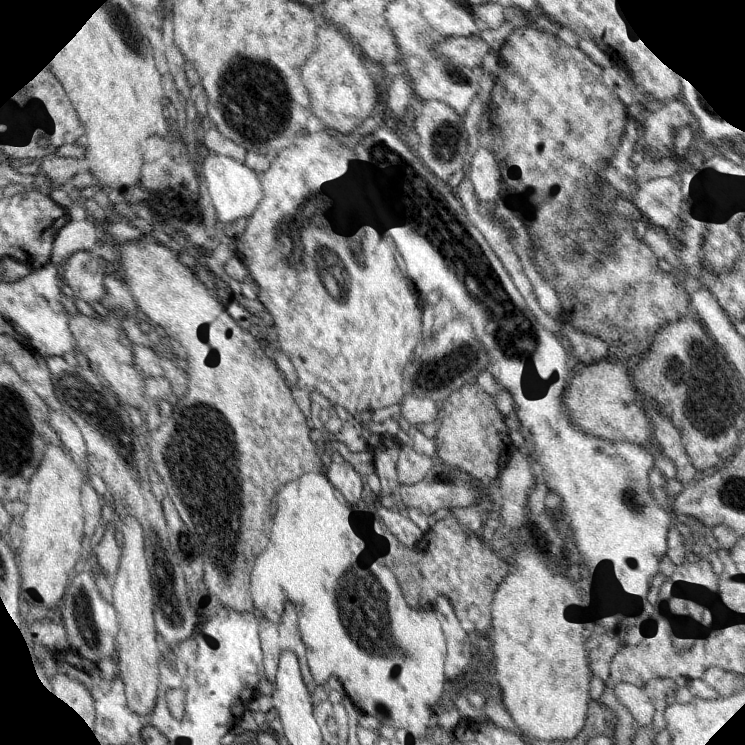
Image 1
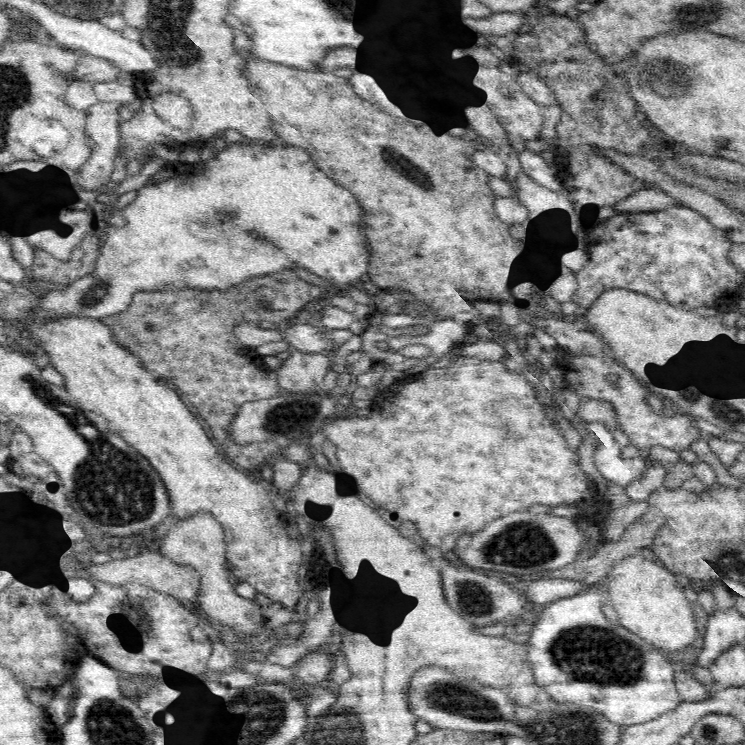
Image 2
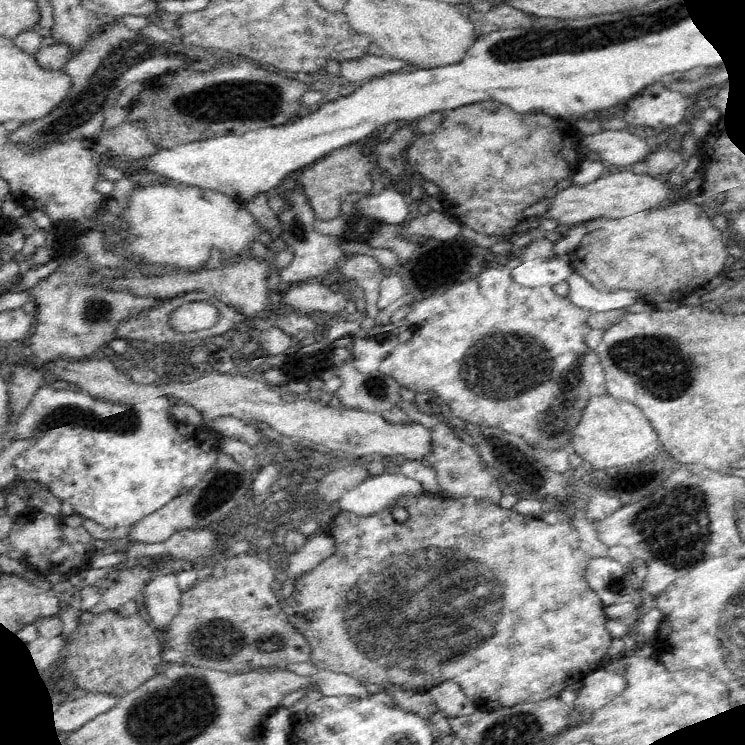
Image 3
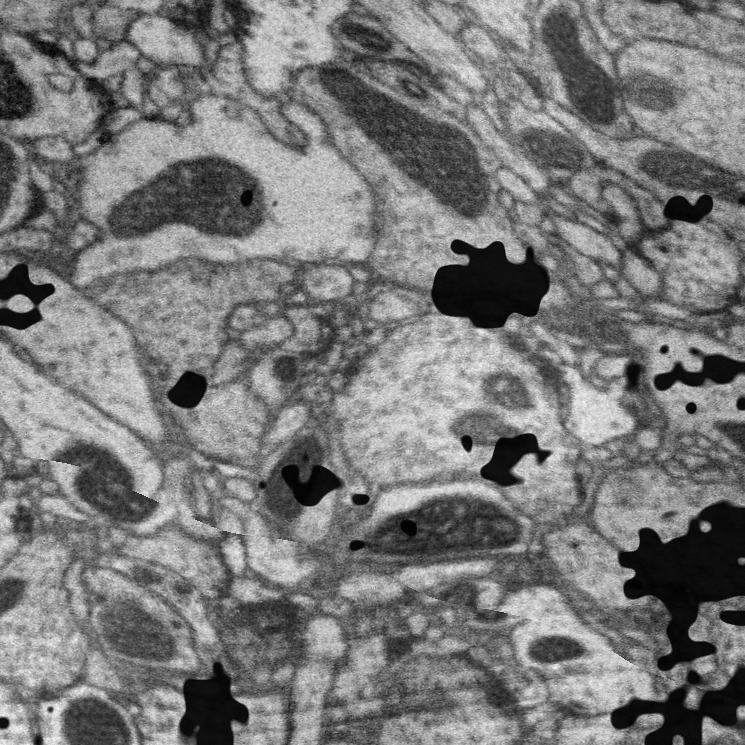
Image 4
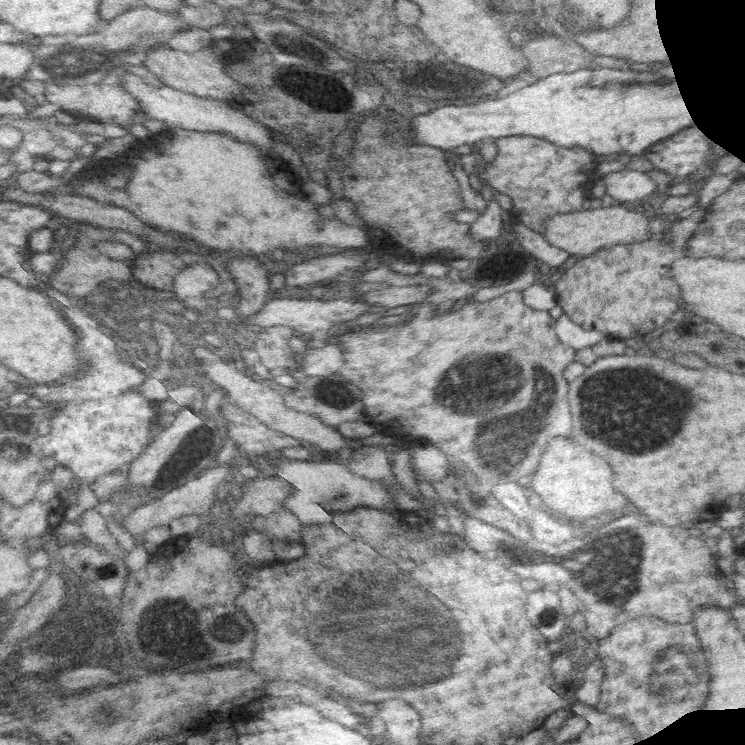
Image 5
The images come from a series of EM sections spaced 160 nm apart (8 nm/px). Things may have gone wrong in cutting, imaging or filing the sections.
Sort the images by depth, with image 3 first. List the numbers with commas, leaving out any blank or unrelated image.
3, 5, 1, 4, 2

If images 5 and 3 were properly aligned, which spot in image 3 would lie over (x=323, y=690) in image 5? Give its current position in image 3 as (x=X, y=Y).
(x=377, y=687)

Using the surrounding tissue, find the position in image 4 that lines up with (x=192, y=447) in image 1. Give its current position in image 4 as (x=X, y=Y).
(x=463, y=162)

